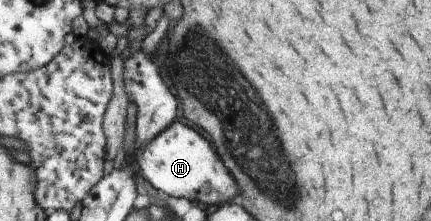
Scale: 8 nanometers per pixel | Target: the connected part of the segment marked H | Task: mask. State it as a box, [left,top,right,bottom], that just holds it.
[135,122,239,204]

